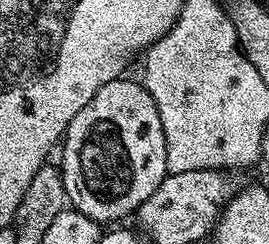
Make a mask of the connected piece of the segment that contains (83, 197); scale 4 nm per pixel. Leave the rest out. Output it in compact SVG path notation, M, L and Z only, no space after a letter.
M117 79L106 83L70 119L68 130L62 138L64 158L59 163L60 177L64 180L64 196L67 204L82 215L101 223L120 223L123 217L131 218L137 209L158 191L158 183L169 174L166 163L166 135L162 131L162 119L158 107L139 80Z

